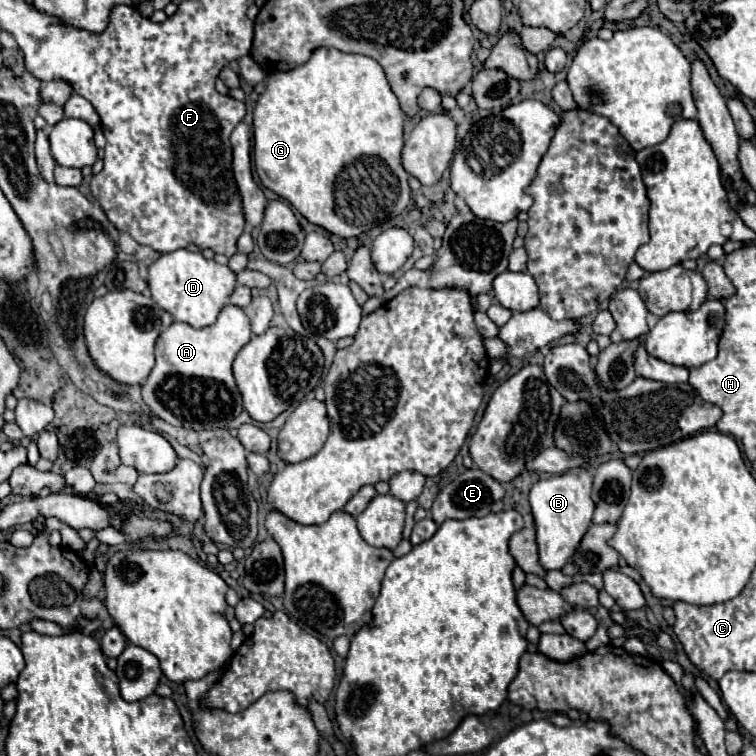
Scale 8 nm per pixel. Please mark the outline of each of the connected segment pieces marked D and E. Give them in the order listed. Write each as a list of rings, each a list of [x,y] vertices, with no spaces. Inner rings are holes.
[[[177,249],[163,253],[157,261],[149,265],[147,285],[151,289],[153,301],[169,311],[175,321],[189,323],[193,327],[207,327],[217,319],[217,313],[227,303],[225,299],[235,289],[235,273],[227,265],[219,265],[213,259],[205,259],[201,251]]]
[[[477,467],[467,469],[465,473],[461,473],[455,481],[451,481],[447,487],[443,487],[437,495],[437,499],[433,501],[431,507],[431,517],[437,525],[441,525],[447,519],[469,519],[469,517],[485,517],[491,513],[491,505],[495,501],[501,501],[505,497],[505,489],[499,481],[495,481],[493,477],[489,477],[487,473],[483,473]]]

